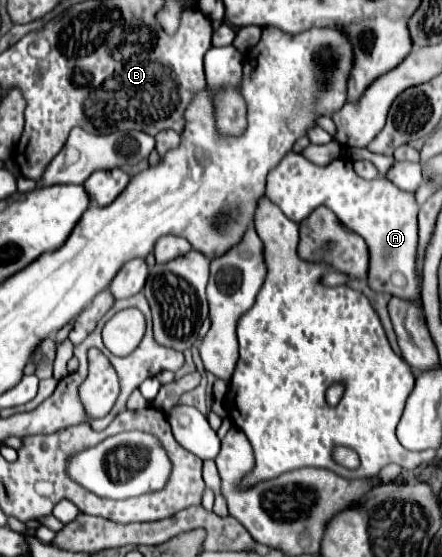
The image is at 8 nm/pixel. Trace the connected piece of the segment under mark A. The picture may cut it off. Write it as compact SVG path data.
M287 153L267 177L267 195L295 223L307 219L321 205L331 209L337 219L361 235L369 247L367 285L373 291L391 293L401 299L419 297L415 265L419 205L415 201L415 193L395 187L385 177L373 181L361 179L353 171L351 158L347 155L331 161L325 167L319 167L299 153Z

